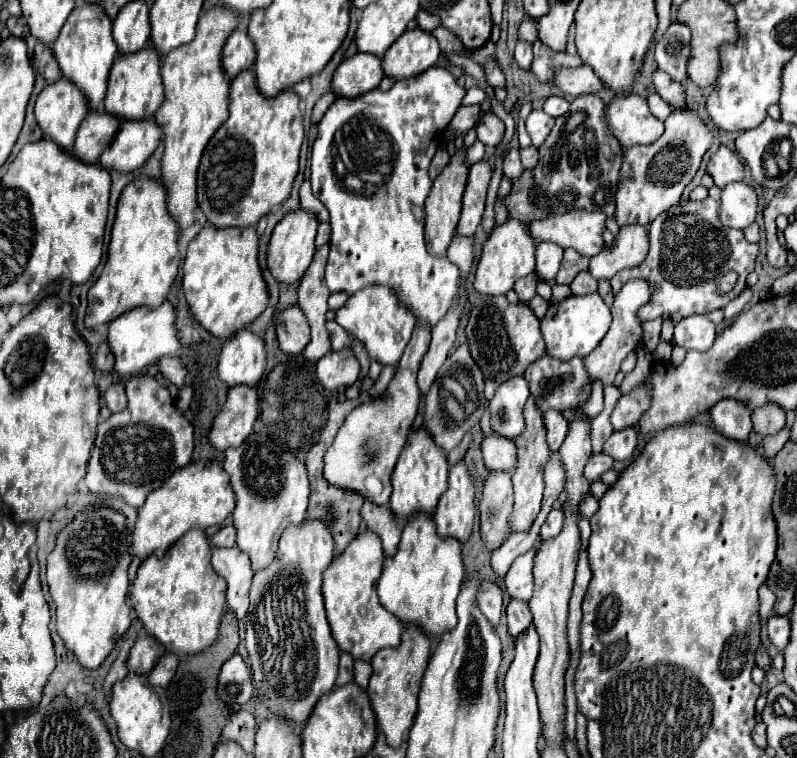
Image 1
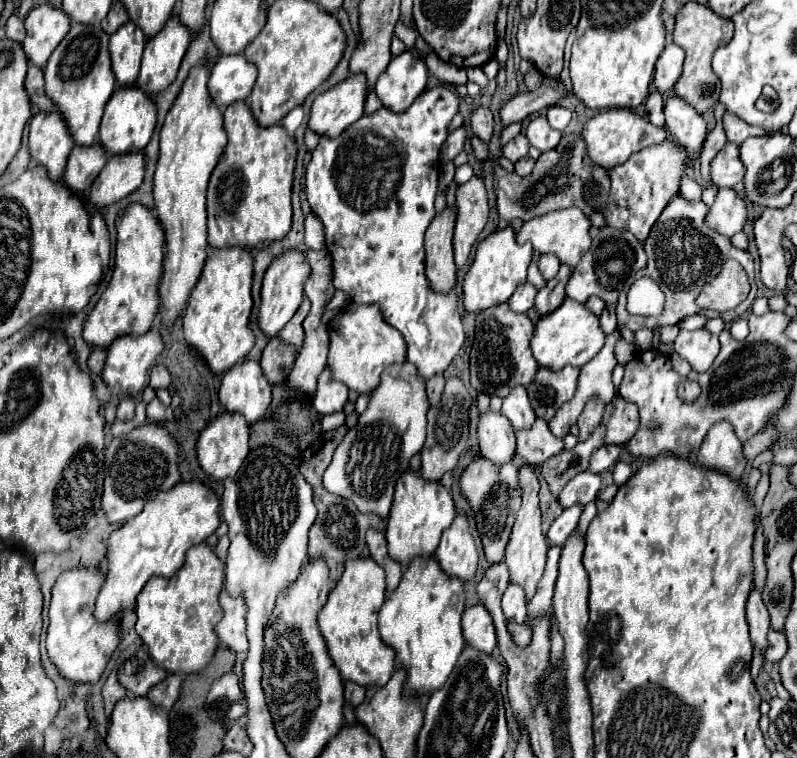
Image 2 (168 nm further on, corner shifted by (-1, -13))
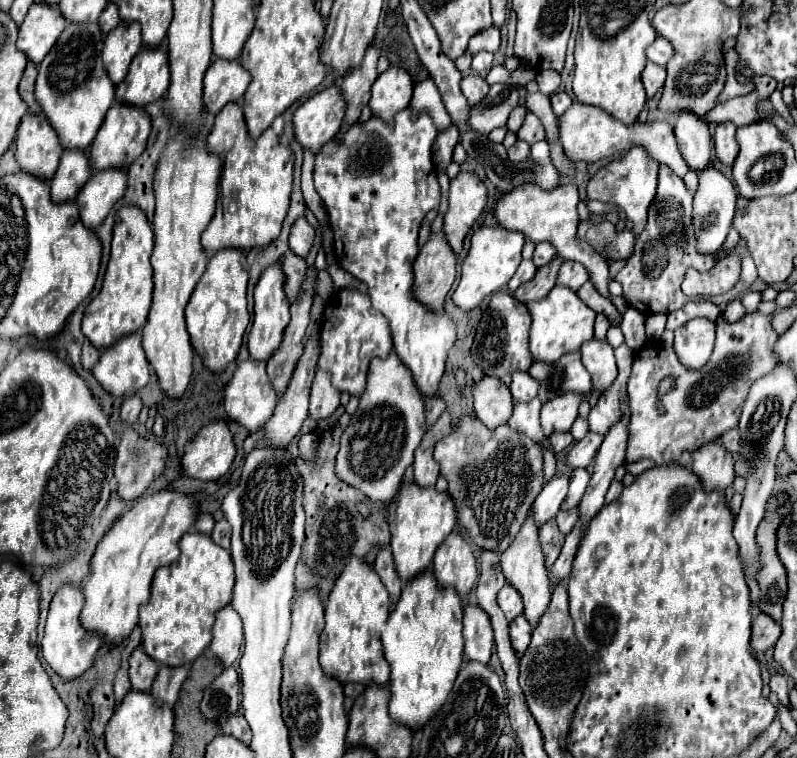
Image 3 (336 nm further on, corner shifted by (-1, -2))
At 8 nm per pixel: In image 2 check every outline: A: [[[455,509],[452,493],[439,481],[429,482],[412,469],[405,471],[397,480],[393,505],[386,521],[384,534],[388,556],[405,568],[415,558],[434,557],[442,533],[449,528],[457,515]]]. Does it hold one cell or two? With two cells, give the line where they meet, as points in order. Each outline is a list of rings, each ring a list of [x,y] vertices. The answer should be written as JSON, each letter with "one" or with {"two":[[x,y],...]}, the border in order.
{"A":"one"}

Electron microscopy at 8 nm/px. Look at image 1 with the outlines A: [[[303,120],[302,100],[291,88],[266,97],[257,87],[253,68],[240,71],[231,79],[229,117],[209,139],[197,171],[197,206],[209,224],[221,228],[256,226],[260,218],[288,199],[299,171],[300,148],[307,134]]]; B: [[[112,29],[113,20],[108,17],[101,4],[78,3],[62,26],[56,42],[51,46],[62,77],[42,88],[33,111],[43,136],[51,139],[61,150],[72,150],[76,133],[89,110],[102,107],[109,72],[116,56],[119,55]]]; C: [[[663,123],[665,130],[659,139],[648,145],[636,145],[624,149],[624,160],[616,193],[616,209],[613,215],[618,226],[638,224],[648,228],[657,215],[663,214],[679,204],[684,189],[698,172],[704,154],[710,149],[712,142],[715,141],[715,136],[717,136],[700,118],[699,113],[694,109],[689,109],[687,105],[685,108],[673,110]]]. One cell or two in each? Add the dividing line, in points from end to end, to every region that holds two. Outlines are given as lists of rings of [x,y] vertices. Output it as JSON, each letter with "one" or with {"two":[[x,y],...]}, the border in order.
{"A":"one","B":{"two":[[62,77],[67,78],[80,91],[90,108]]},"C":"one"}

